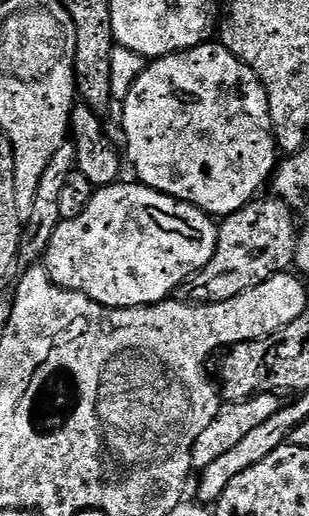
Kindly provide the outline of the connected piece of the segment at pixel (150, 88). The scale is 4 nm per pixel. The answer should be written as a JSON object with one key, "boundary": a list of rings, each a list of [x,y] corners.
{"boundary":[[[205,42],[194,48],[184,49],[182,52],[172,53],[170,56],[162,56],[151,59],[146,69],[137,78],[133,87],[127,92],[122,105],[122,132],[126,135],[126,148],[124,144],[124,156],[134,167],[134,172],[139,181],[148,188],[154,188],[165,196],[171,196],[177,200],[183,200],[194,204],[202,212],[209,212],[215,218],[225,218],[233,212],[238,212],[248,203],[251,203],[259,195],[262,187],[267,187],[268,181],[273,177],[276,169],[276,141],[274,138],[274,123],[270,121],[270,107],[268,106],[268,94],[260,82],[260,78],[240,58],[233,56],[221,42]]]}

